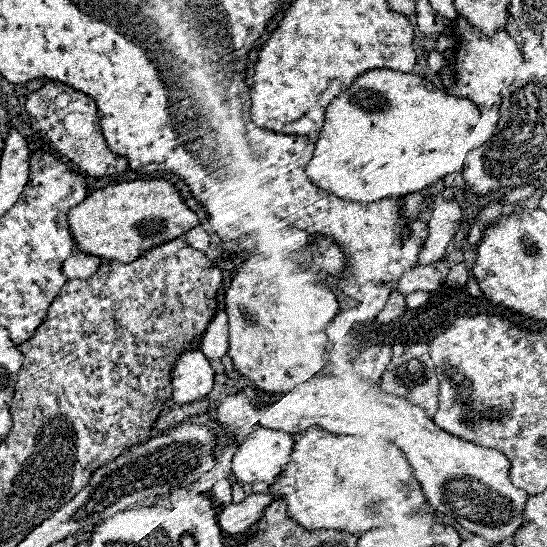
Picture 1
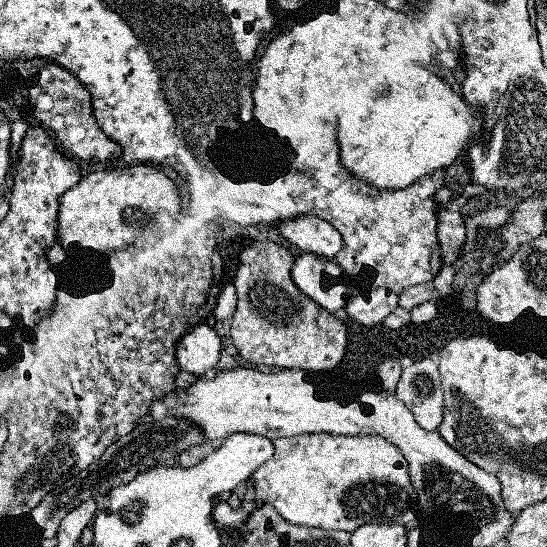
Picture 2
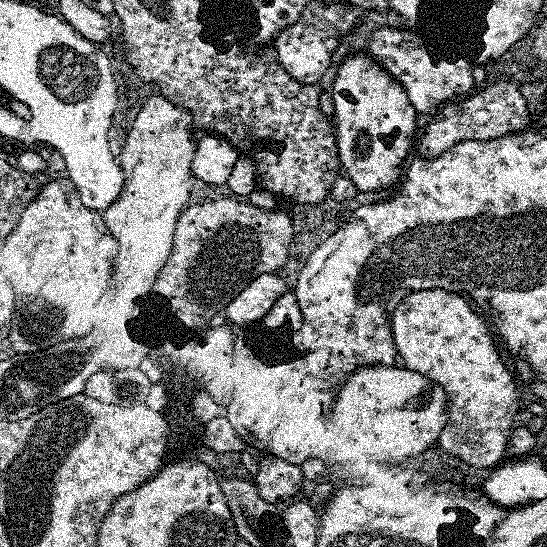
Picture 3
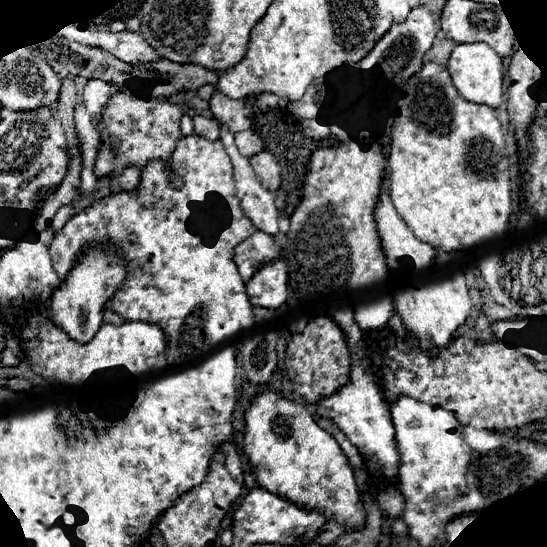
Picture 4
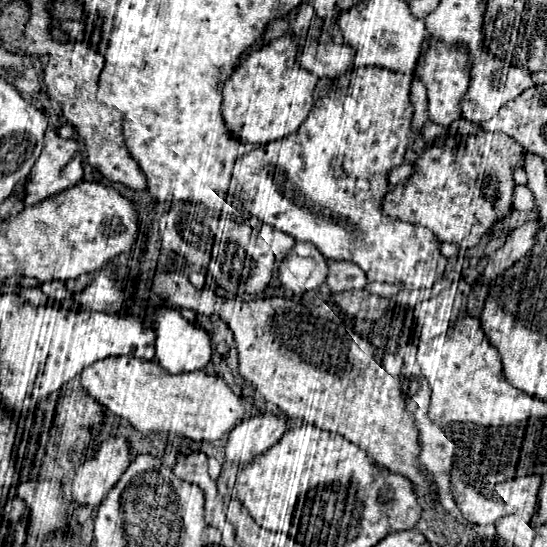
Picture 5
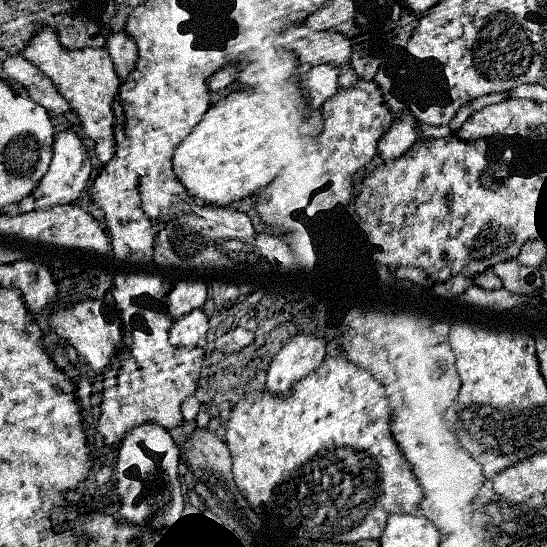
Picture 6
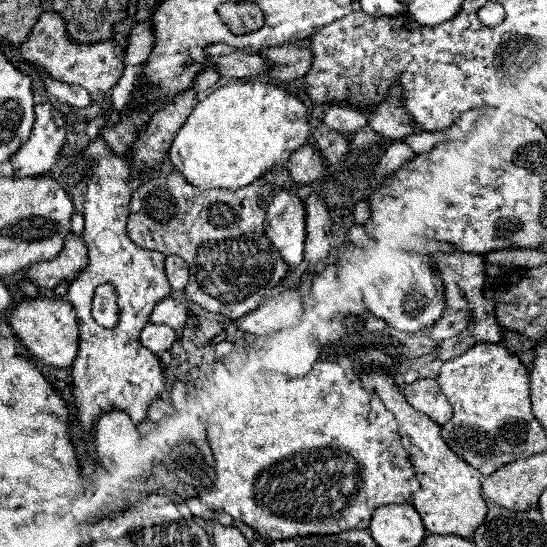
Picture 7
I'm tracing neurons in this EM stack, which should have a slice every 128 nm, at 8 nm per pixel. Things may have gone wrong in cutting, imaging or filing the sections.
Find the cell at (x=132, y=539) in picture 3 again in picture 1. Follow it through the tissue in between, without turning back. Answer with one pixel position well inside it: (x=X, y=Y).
(x=534, y=264)

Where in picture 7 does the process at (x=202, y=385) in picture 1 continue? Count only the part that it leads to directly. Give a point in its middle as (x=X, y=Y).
(x=157, y=339)

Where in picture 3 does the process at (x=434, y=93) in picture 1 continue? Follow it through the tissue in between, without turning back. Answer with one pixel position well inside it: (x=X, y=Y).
(x=394, y=416)

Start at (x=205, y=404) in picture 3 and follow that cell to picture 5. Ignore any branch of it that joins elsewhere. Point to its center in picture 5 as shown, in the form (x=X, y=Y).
(x=386, y=290)

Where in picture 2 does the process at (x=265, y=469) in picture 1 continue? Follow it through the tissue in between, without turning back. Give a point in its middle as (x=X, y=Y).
(x=139, y=522)

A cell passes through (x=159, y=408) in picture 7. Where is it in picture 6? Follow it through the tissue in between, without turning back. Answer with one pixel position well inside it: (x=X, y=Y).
(x=189, y=410)

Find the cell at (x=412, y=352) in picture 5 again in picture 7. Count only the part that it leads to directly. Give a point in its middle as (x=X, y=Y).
(x=426, y=396)

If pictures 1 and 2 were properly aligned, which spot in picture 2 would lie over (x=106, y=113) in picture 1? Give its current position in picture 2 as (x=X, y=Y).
(x=104, y=99)

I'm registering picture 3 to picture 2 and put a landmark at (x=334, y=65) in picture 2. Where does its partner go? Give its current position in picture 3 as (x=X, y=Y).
(x=460, y=386)

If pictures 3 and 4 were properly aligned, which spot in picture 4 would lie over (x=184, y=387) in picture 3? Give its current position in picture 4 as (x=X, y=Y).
(x=282, y=139)

